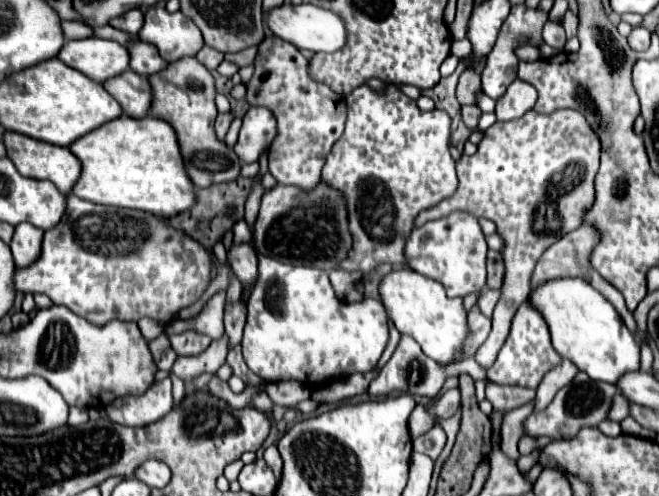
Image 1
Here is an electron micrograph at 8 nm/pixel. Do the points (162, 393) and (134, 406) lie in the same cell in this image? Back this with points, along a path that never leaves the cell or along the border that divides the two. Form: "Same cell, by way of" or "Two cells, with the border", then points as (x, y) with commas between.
Same cell, by way of (153, 410)

